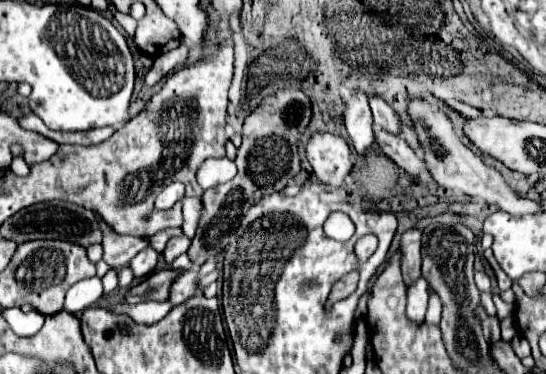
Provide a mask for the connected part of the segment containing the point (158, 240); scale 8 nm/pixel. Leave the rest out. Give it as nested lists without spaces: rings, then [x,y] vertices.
[[[168,228],[168,230],[162,230],[162,232],[154,234],[152,238],[148,238],[148,246],[154,248],[154,250],[158,250],[158,254],[162,254],[166,242],[168,242],[172,236],[178,236],[178,234],[182,234],[180,228]]]

